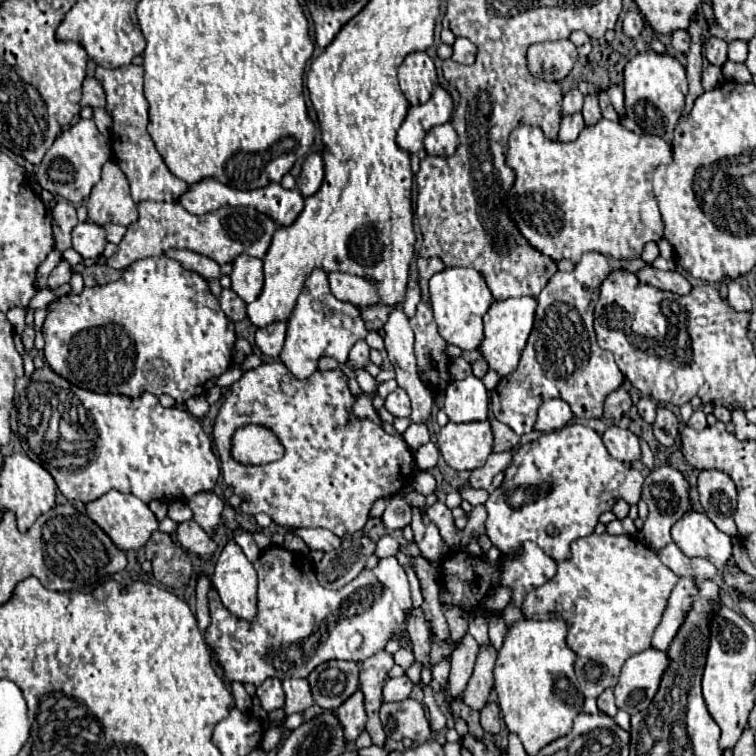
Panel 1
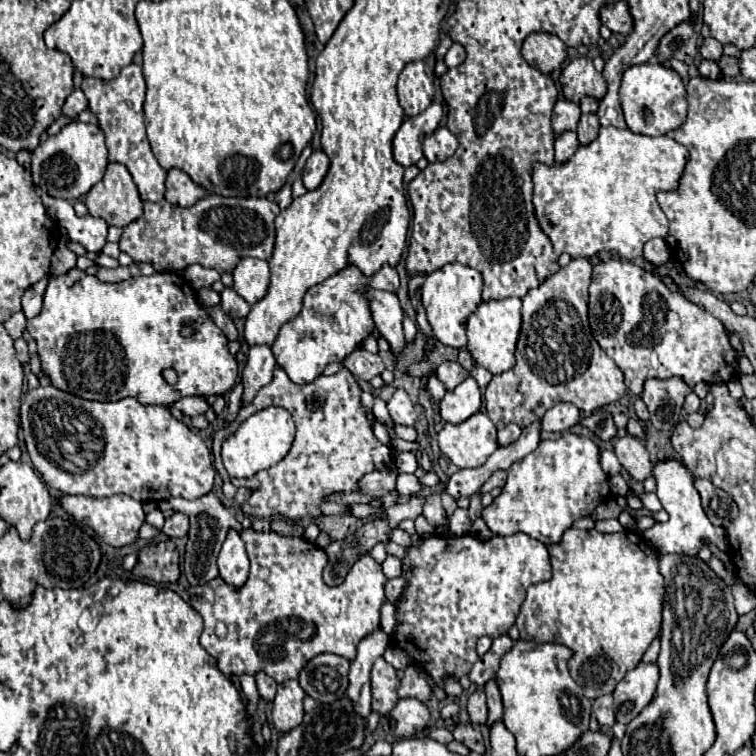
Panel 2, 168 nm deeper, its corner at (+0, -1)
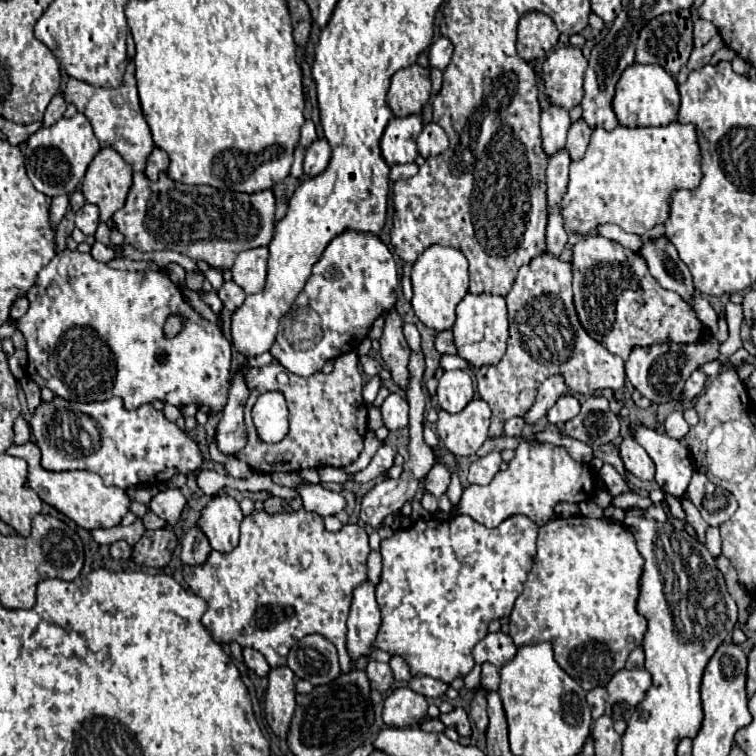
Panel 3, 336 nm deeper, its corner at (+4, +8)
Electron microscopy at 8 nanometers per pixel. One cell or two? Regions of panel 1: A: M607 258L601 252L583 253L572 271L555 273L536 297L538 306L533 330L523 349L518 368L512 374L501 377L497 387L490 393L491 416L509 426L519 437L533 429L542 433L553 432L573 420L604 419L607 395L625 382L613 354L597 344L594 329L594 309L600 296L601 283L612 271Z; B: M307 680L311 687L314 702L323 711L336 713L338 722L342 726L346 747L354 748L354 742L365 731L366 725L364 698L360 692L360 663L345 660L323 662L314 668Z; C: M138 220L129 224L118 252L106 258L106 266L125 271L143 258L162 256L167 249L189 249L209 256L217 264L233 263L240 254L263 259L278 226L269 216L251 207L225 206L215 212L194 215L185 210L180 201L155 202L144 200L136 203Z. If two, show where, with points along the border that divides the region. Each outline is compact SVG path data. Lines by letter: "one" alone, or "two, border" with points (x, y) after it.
A: two, border (575, 419), (570, 408), (562, 399), (547, 398), (536, 411), (534, 428)
B: two, border (359, 689), (346, 699), (334, 711)
C: one

